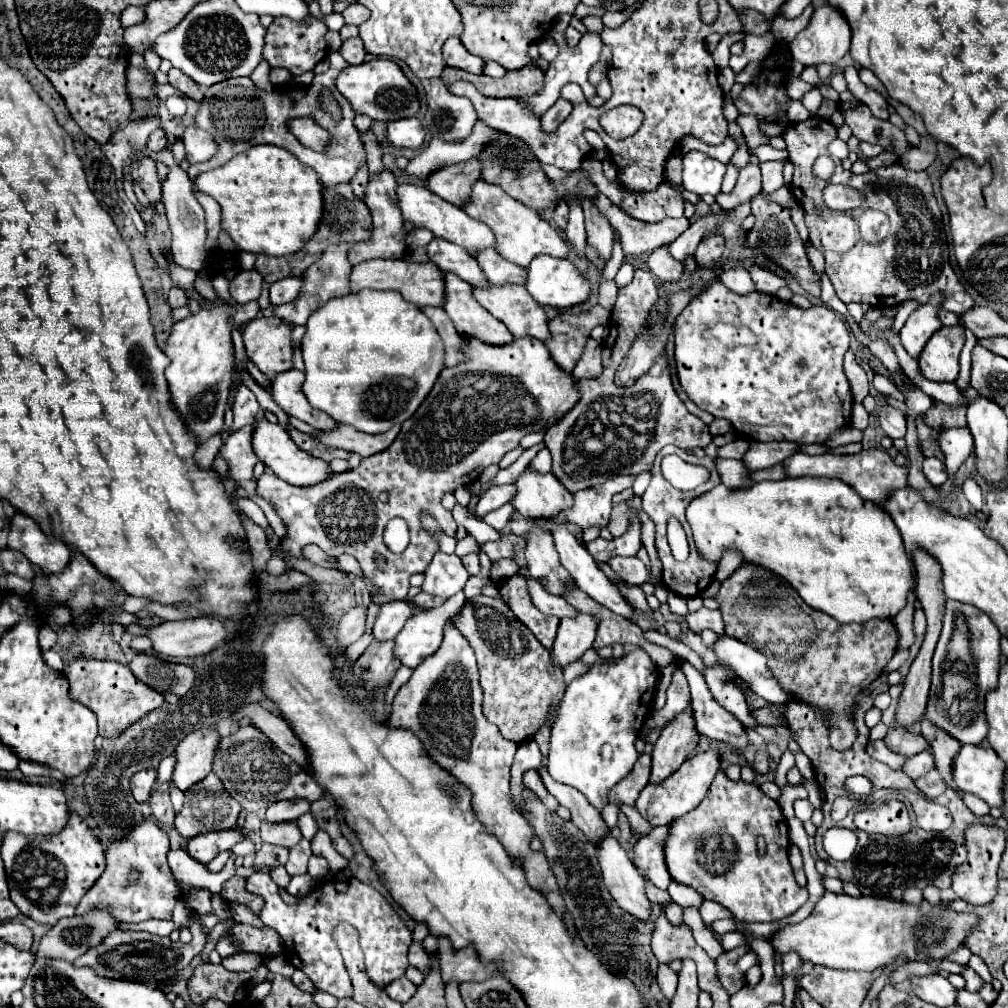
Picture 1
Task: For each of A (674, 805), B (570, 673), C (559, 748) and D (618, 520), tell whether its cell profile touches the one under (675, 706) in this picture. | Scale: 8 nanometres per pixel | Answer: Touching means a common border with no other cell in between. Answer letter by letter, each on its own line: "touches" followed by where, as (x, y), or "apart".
A: apart
B: apart
C: touches (648, 718)
D: apart

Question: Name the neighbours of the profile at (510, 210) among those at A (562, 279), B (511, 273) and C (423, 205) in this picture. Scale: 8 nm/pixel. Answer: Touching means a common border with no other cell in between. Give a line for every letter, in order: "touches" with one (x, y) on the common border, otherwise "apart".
A: touches (546, 254)
B: touches (508, 259)
C: touches (482, 222)

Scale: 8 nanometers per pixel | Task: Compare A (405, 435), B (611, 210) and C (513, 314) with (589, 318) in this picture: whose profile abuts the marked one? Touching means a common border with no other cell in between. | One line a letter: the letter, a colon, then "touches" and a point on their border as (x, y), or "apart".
A: touches (553, 359)
B: apart
C: touches (548, 330)

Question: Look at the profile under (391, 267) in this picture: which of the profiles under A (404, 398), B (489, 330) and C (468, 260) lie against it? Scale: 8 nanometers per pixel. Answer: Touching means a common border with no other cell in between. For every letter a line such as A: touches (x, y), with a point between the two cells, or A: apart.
A: touches (387, 290)
B: touches (444, 289)
C: touches (436, 265)

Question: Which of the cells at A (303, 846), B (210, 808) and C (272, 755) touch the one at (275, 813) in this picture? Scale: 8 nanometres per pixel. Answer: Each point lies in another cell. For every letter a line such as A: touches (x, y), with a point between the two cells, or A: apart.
A: apart
B: apart
C: touches (289, 799)

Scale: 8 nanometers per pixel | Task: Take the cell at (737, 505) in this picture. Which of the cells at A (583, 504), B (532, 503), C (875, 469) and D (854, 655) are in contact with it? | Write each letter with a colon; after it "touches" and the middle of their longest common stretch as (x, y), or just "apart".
A: apart
B: apart
C: touches (841, 481)
D: touches (807, 603)

